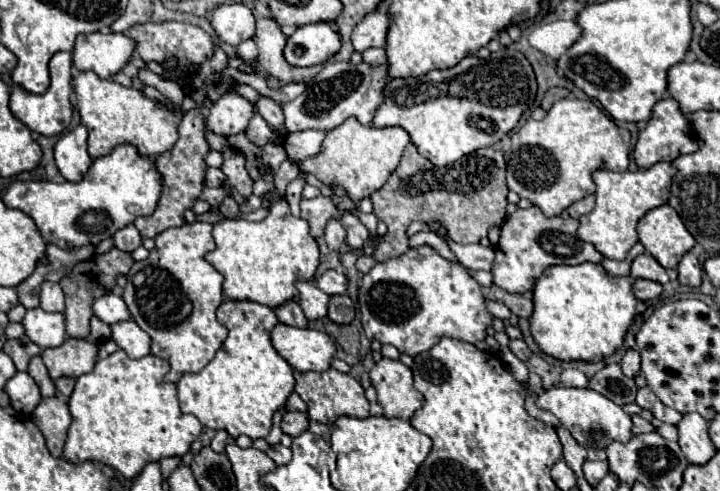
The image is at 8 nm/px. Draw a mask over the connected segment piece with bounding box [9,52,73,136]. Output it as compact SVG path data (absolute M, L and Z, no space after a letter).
M57 52L51 62L49 62L49 76L51 76L51 84L47 88L45 94L29 94L19 86L11 88L11 100L9 100L9 108L13 112L13 116L17 116L17 120L21 120L31 132L43 134L43 136L59 136L71 122L71 54L69 52Z

